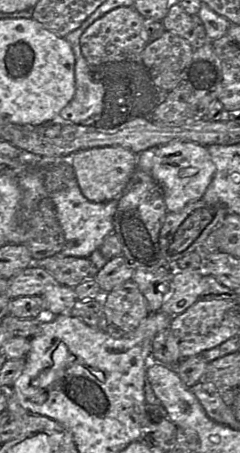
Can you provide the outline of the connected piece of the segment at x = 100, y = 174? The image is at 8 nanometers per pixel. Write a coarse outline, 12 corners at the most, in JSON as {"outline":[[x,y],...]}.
{"outline":[[121,146],[80,150],[70,160],[82,194],[118,198],[137,169]]}

